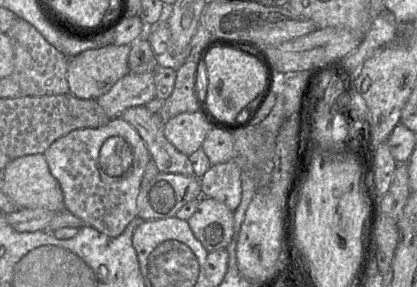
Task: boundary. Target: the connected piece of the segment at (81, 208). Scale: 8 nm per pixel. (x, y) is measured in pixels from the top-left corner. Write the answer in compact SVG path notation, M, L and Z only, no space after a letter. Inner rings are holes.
M120 116L100 127L73 130L55 140L43 154L62 189L65 210L81 218L85 225L109 237L117 237L137 216L137 197L151 156L138 132Z

